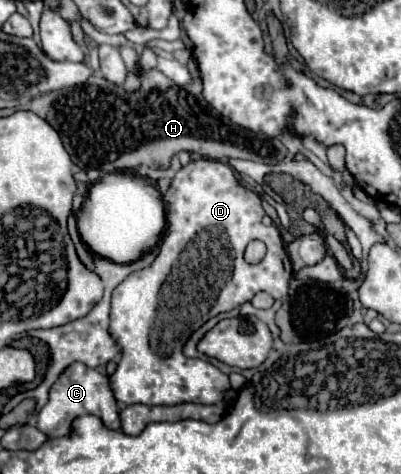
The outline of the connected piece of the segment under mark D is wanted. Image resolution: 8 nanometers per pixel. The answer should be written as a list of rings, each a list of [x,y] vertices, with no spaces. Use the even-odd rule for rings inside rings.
[[[194,159],[184,165],[170,183],[170,189],[164,193],[166,203],[166,219],[168,233],[160,245],[160,253],[156,261],[140,271],[134,271],[126,281],[122,281],[112,293],[112,313],[110,313],[110,333],[116,343],[122,347],[122,357],[116,373],[110,377],[112,389],[118,401],[132,405],[178,405],[178,403],[202,403],[216,405],[222,403],[224,393],[230,389],[230,379],[226,373],[214,367],[209,361],[188,358],[182,353],[182,347],[190,333],[194,333],[200,325],[212,319],[218,313],[240,307],[250,301],[258,291],[270,293],[274,299],[284,299],[288,295],[288,283],[292,279],[290,257],[284,249],[278,227],[266,227],[262,217],[266,215],[262,209],[260,197],[242,187],[230,165],[214,159]],[[198,235],[204,235],[204,243],[190,243]],[[260,239],[266,243],[268,253],[262,263],[246,265],[244,249],[250,241]],[[188,245],[194,247],[196,255],[186,255]]]

